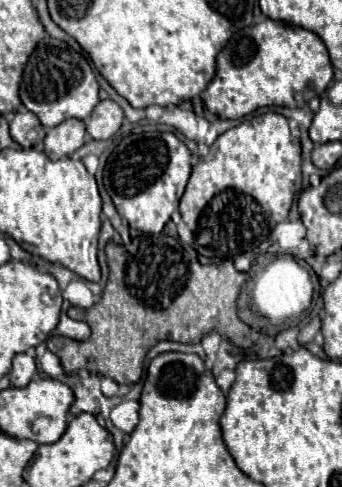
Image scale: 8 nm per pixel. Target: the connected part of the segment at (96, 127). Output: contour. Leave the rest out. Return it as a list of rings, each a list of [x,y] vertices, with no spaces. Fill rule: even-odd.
[[[111,98],[101,100],[87,120],[87,132],[95,140],[107,140],[121,128],[123,118],[125,114],[117,102],[113,102]]]

